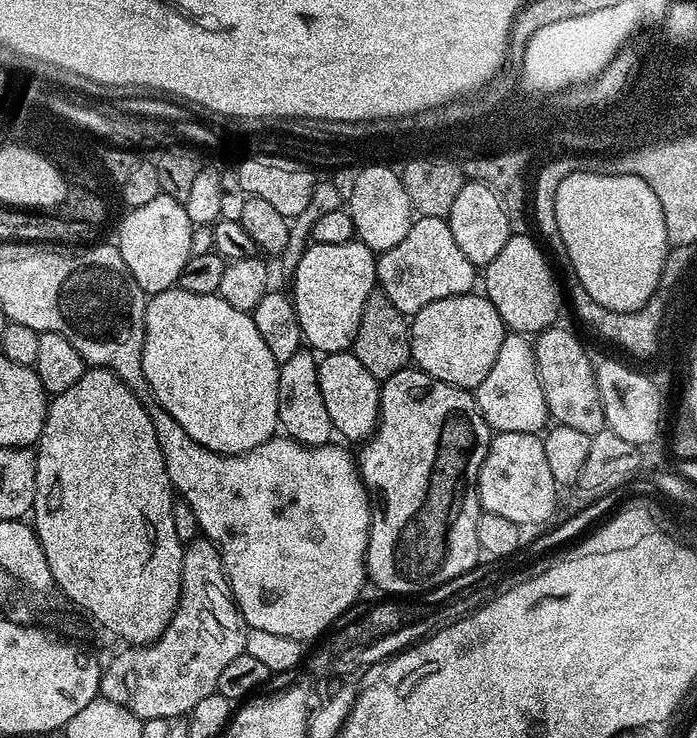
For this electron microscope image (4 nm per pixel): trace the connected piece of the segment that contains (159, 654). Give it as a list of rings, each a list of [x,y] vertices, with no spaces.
[[[194,539],[184,550],[180,601],[176,613],[172,615],[172,621],[154,643],[125,647],[125,652],[118,653],[106,664],[100,678],[100,696],[130,710],[142,722],[150,718],[162,718],[171,722],[187,717],[188,713],[194,710],[194,706],[202,702],[202,698],[216,691],[222,670],[226,670],[226,666],[230,666],[234,658],[245,655],[244,647],[249,631],[247,622],[238,610],[236,599],[232,597],[220,552],[212,545],[211,540]]]

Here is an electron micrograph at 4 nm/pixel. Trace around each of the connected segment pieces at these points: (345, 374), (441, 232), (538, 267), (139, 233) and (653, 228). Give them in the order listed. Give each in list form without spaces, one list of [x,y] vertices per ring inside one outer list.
[[[351,350],[346,352],[329,352],[319,361],[320,369],[318,370],[318,386],[322,390],[322,402],[326,402],[326,411],[330,413],[330,422],[333,429],[337,433],[340,432],[348,440],[360,440],[359,442],[367,441],[368,437],[376,430],[376,424],[380,420],[380,385],[381,381],[374,378],[374,374],[370,374],[370,370],[366,370],[366,366],[362,366],[362,362],[358,362],[358,358]]]
[[[422,216],[413,219],[410,231],[398,246],[379,253],[376,279],[379,291],[384,292],[398,310],[414,314],[422,310],[422,306],[438,302],[438,298],[469,295],[475,284],[477,287],[478,268],[466,258],[466,254],[462,254],[458,242],[454,242],[454,234],[450,234],[445,217]]]
[[[513,234],[509,236],[506,246],[490,262],[482,272],[482,292],[490,302],[494,302],[494,310],[502,318],[505,329],[512,334],[539,334],[553,327],[560,316],[560,284],[544,257],[544,252],[531,240],[528,234]]]
[[[160,195],[146,206],[125,211],[120,224],[118,247],[126,270],[134,274],[134,282],[146,294],[165,292],[179,281],[191,252],[191,232],[194,227],[183,203],[173,196]]]
[[[585,170],[583,172],[574,172],[568,177],[562,178],[562,186],[560,187],[559,199],[557,200],[557,216],[560,222],[560,232],[564,235],[566,248],[563,255],[568,257],[568,264],[571,275],[578,278],[578,282],[586,290],[586,294],[590,294],[590,298],[594,298],[594,302],[598,302],[598,306],[606,306],[606,310],[611,312],[638,312],[645,307],[644,304],[656,292],[656,287],[661,287],[661,274],[664,262],[668,257],[670,245],[667,238],[666,218],[662,214],[662,205],[658,200],[658,195],[651,186],[641,178],[641,176],[631,176],[630,174],[622,174],[605,170],[605,172],[594,172],[598,170]]]

